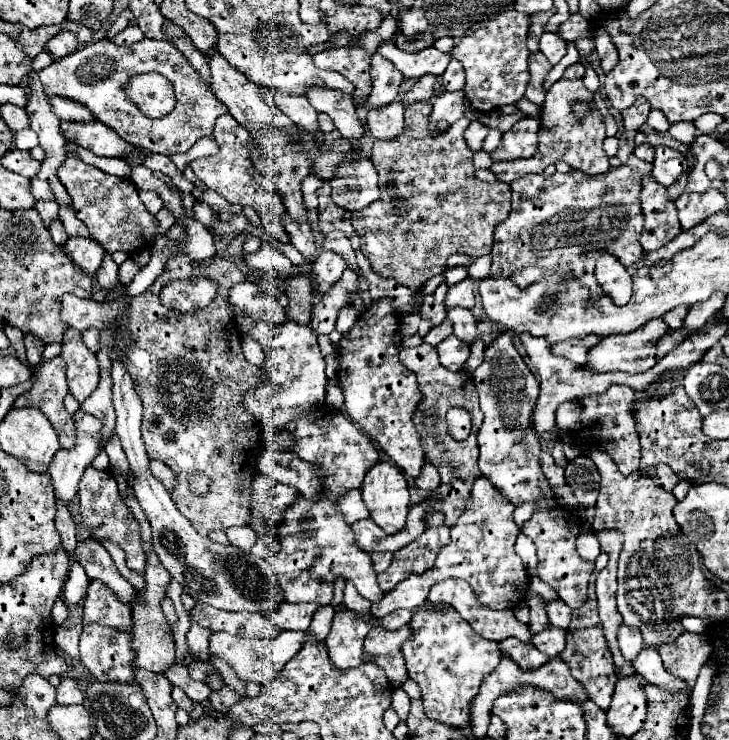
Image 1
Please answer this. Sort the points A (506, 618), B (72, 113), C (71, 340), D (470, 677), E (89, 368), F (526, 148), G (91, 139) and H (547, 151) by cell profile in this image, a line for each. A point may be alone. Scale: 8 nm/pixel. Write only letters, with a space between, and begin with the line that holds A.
A
B
C E
D
F
G
H

